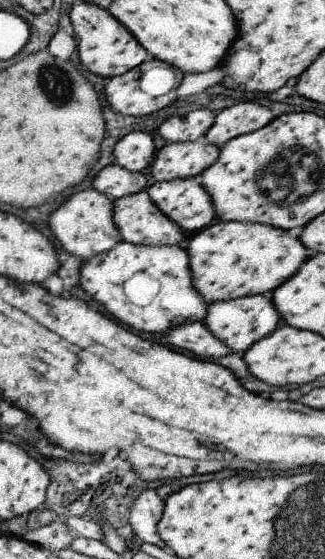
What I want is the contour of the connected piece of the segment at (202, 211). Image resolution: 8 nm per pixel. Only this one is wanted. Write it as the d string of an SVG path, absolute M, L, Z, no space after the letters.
M198 178L156 181L147 191L153 203L187 235L212 226L215 208Z

